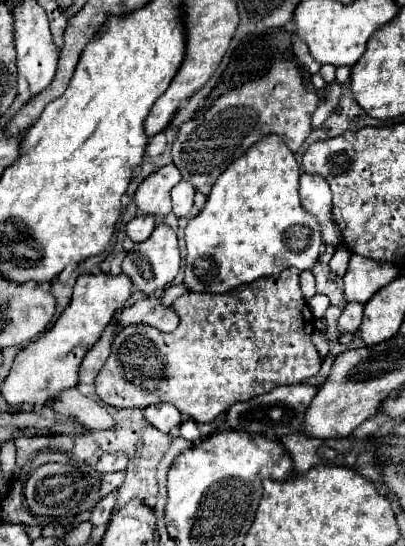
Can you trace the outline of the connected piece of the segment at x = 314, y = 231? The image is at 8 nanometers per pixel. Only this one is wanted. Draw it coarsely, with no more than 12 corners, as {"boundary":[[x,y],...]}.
{"boundary":[[267,136],[185,228],[189,292],[311,270],[301,168]]}

